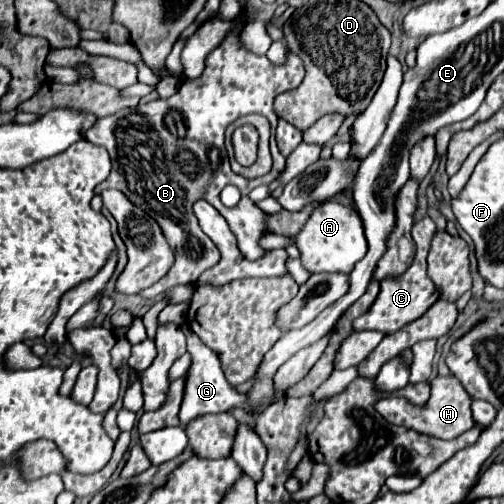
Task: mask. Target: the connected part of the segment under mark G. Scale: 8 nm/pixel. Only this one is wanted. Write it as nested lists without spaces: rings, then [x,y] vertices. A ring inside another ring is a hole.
[[[187,324],[181,326],[181,330],[185,332],[187,336],[187,352],[191,354],[191,368],[185,376],[185,394],[183,394],[183,402],[181,402],[181,412],[179,412],[179,418],[181,418],[181,426],[185,426],[189,420],[201,416],[201,414],[209,414],[209,412],[227,412],[235,406],[239,408],[245,408],[245,394],[239,394],[235,388],[229,386],[229,382],[225,380],[223,376],[223,370],[221,370],[221,362],[219,362],[219,356],[207,348],[189,328]]]

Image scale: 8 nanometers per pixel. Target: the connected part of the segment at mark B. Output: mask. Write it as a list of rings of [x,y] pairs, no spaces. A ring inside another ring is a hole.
[[[247,6],[242,8],[235,20],[239,22],[217,50],[207,56],[207,66],[199,78],[185,78],[179,90],[171,98],[157,98],[145,104],[139,104],[135,110],[119,110],[113,116],[99,118],[85,138],[97,146],[103,146],[111,154],[113,170],[105,182],[101,182],[95,192],[101,194],[105,188],[117,188],[129,196],[129,200],[147,212],[161,226],[167,242],[173,248],[175,264],[173,268],[153,286],[139,292],[143,298],[155,298],[157,294],[169,290],[171,286],[191,284],[205,270],[217,266],[221,260],[219,248],[209,240],[209,236],[197,224],[193,204],[197,200],[207,200],[213,204],[221,216],[227,220],[229,228],[237,238],[241,254],[249,260],[255,260],[263,254],[259,238],[265,232],[265,212],[261,212],[247,194],[259,186],[273,182],[285,166],[285,156],[281,156],[275,139],[277,114],[273,112],[273,100],[277,94],[297,88],[305,76],[301,58],[291,54],[283,66],[273,66],[265,56],[255,56],[247,52],[237,36],[254,12],[247,13]],[[247,114],[261,114],[271,122],[271,156],[273,168],[265,176],[255,180],[235,174],[229,166],[225,152],[225,128],[237,118]],[[169,120],[169,122],[167,122]],[[227,184],[237,184],[243,198],[241,204],[227,208],[221,202],[221,190]],[[173,276],[173,278],[171,278]]]

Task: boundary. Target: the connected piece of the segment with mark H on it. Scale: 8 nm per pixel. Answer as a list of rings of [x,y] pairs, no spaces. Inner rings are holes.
[[[437,376],[431,382],[431,398],[423,408],[417,408],[413,404],[409,404],[403,398],[383,398],[377,402],[377,412],[387,418],[393,424],[403,424],[407,428],[413,428],[417,432],[423,432],[427,436],[435,436],[435,438],[443,438],[443,440],[451,440],[457,438],[459,434],[463,434],[465,430],[473,428],[473,416],[471,416],[471,396],[465,392],[465,388],[461,386],[461,382],[455,376]]]

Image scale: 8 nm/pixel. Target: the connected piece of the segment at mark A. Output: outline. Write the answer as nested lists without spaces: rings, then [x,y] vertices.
[[[327,202],[315,208],[309,220],[305,222],[305,226],[301,228],[301,232],[297,234],[295,244],[301,252],[299,260],[309,274],[319,274],[319,272],[349,274],[353,266],[367,252],[367,240],[365,240],[361,218],[357,216],[355,210],[341,206],[337,202]]]

